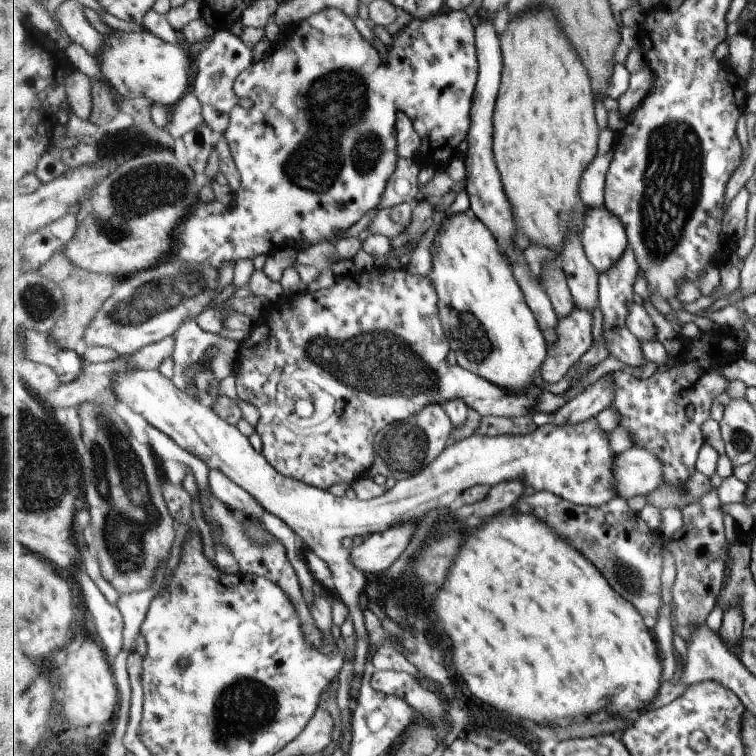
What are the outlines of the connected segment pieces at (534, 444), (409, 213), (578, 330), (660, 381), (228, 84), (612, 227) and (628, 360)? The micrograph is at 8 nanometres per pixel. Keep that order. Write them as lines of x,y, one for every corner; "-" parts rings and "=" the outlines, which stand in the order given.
141,367
132,369
121,368
114,377
114,394
117,399
129,406
135,413
143,416
148,424
168,434
181,448
190,452
193,456
208,464
211,469
223,472
231,477
241,488
247,489
265,508
280,518
293,532
299,542
304,542
307,550
311,550
321,558
331,570
336,592
349,610
353,620
357,636
355,648
355,659
353,661
353,676
350,682
351,694
356,694
361,688
361,675
365,670
365,660
369,654
369,633
365,626
365,616
359,606
361,594
365,594
366,586
370,576
365,574
352,561
352,552
343,547
343,538
372,535
387,530
389,527
406,523
409,521
421,520
427,512
433,508
449,508
451,502
455,502
467,489
475,485
487,485
492,487
497,483
511,480
522,480
527,486
532,486
537,491
551,491
570,500
578,505
599,507
609,502
613,497
618,496
617,486
614,477
614,460
617,459
616,452
611,448
610,437
604,433
599,426
598,419
589,419
585,423
576,425
551,426
550,422
539,426
535,432
528,435
503,435
498,437
482,437
472,435
448,447
419,474
397,480
392,489
373,500
359,500
355,498
338,497
330,489
320,489
306,482
286,477
280,473
268,460
263,452
257,452
249,438
237,428
223,420
214,407
207,401
198,401
189,396
185,391
176,387
176,384
169,380
160,369
143,370
=
403,203
394,207
380,209
371,220
368,229
371,234
385,235
390,239
404,233
405,227
411,222
415,205
=
575,307
566,317
558,318
555,340
549,344
547,358
539,368
540,377
549,383
557,382
573,364
577,364
592,349
593,314
=
699,329
699,333
699,337
681,338
683,344
687,344
684,351
679,351
677,355
668,355
670,361
659,364
648,379
637,379
629,370
615,371
610,376
614,386
614,401
611,408
620,417
619,426
629,431
634,442
633,447
650,450
662,460
665,484
678,489
683,489
697,471
699,453
705,444
703,424
711,418
711,406
715,398
729,390
731,382
719,371
719,366
723,367
736,359
724,348
725,343
729,341
730,333
726,333
724,329
715,333
705,333
=
217,30
211,44
194,60
197,70
191,91
197,95
203,107
205,122
218,137
224,137
230,123
231,111
241,103
234,84
238,76
248,69
253,62
253,50
247,46
233,31
=
589,207
579,231
588,259
600,274
609,270
630,245
623,221
607,207
=
626,324
616,329
605,329
603,332
609,344
610,354
613,357
616,357
629,367
645,364
646,361
643,358
643,352
641,352
641,344
639,344
637,336
629,330

